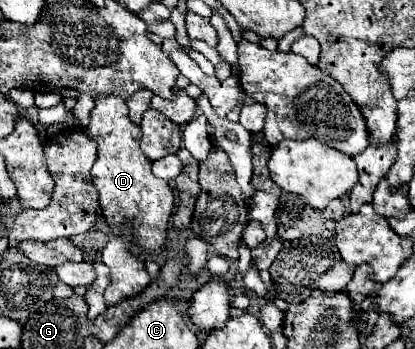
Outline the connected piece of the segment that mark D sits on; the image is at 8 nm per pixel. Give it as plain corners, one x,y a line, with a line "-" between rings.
102,96
90,114
88,134
98,142
98,158
92,166
92,182
100,194
100,208
108,226
126,224
132,230
132,242
144,252
158,254
166,246
168,220
174,208
174,192
168,182
158,180
148,160
140,150
140,126
128,120
124,100
116,96

